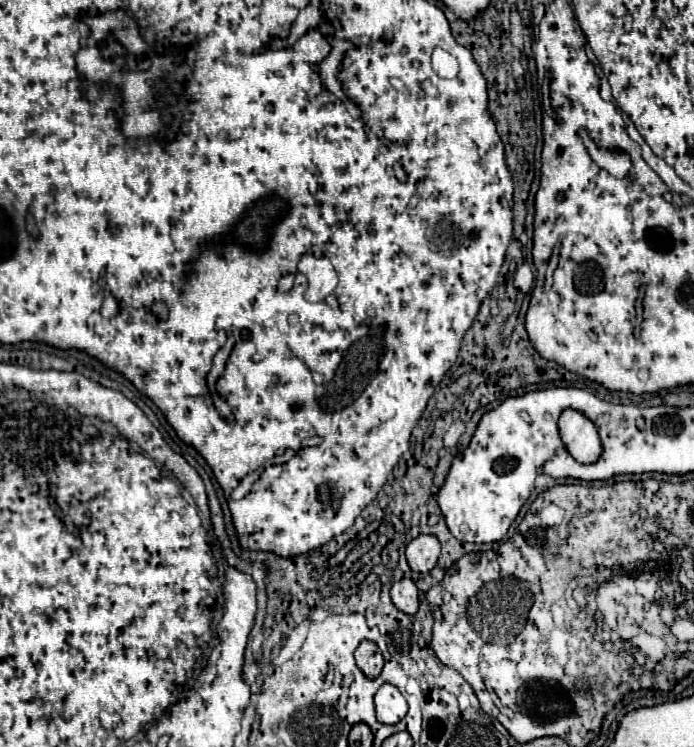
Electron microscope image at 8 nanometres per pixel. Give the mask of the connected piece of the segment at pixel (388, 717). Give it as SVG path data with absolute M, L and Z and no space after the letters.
M383 685L375 695L375 709L377 721L385 725L399 723L407 713L407 701L393 685Z

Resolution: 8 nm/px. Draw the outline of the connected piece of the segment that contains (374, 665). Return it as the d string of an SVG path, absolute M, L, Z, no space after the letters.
M363 641L355 649L355 663L363 671L363 675L369 679L375 679L383 669L381 651L377 649L377 645L373 641Z

